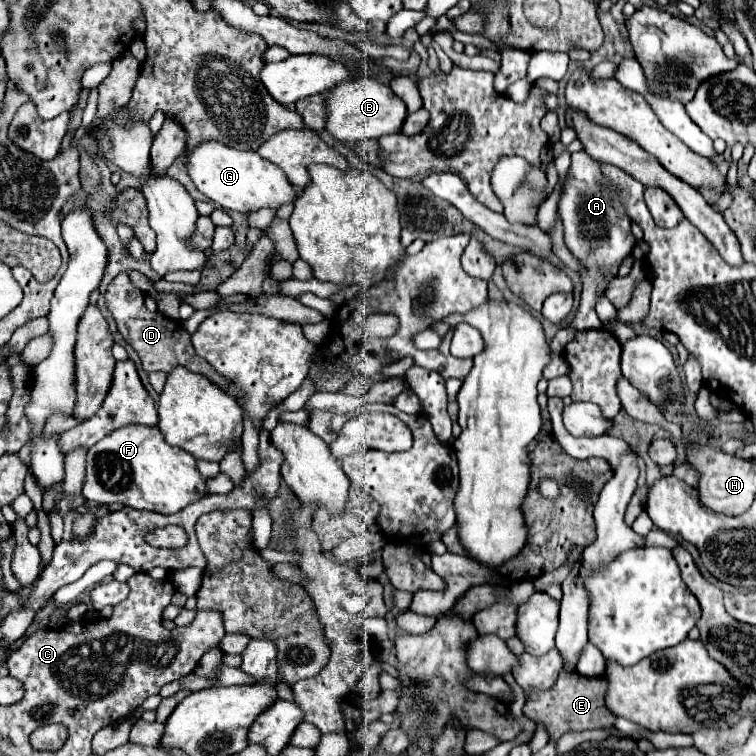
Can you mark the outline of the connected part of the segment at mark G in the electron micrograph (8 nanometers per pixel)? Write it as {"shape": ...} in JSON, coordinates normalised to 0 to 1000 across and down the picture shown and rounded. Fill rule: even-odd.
{"shape":[[[269,188],[250,198],[245,220],[261,251],[298,278],[319,283],[332,283],[343,275],[369,278],[374,270],[382,270],[393,262],[393,254],[380,238],[377,228],[366,217],[348,212],[340,201],[332,198],[321,201],[295,193],[292,188]]]}

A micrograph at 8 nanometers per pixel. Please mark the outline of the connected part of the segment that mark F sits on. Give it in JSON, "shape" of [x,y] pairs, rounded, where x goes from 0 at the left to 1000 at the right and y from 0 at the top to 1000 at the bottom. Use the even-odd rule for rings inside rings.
{"shape":[[[165,563],[131,582],[115,598],[115,632],[110,640],[110,656],[128,667],[157,664],[179,675],[202,675],[210,680],[231,680],[245,669],[271,659],[274,632],[261,622],[261,608],[224,590],[210,566],[197,563]]]}

